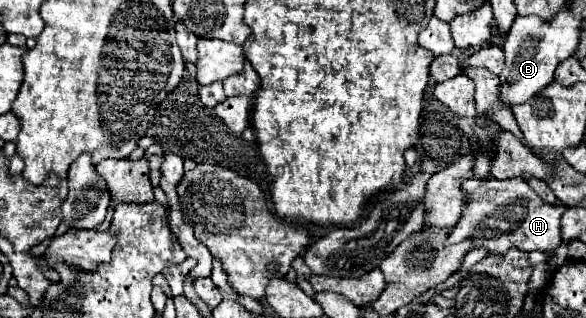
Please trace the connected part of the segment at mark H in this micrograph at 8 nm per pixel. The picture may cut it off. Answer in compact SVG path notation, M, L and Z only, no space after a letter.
M466 179L460 187L466 195L462 215L446 237L446 245L462 243L468 239L472 249L486 249L488 253L506 253L512 247L520 251L548 251L560 245L560 217L566 211L562 203L544 203L526 181L522 179Z

